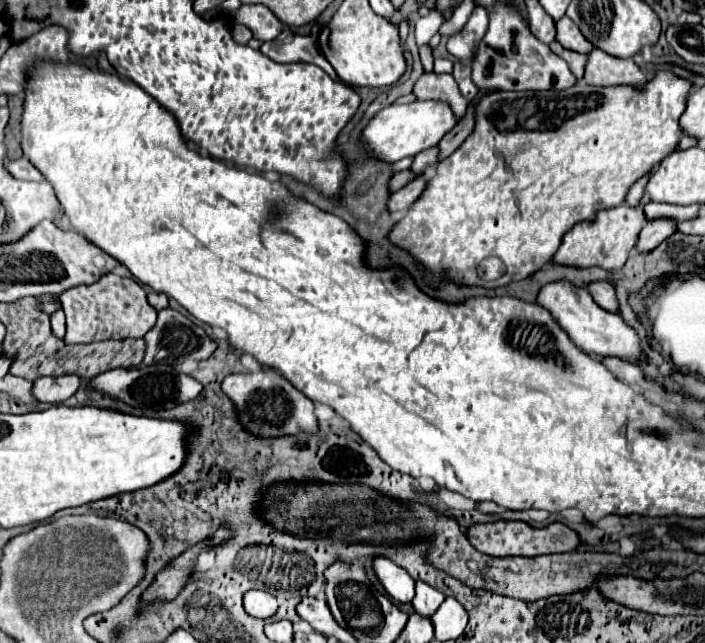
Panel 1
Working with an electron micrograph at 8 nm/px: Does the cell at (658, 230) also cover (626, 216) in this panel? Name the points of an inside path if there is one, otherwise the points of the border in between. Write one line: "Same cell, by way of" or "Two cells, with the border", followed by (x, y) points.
Two cells, with the border (635, 251), (639, 233), (641, 232), (641, 229), (643, 229), (643, 227), (646, 225), (646, 220)

